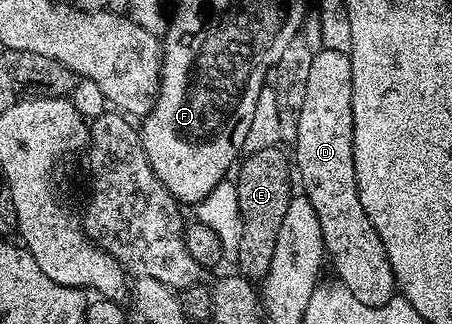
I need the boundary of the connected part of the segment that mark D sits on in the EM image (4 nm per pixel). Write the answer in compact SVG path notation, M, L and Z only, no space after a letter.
M324 48L314 53L306 96L296 118L295 170L301 173L299 186L305 189L302 190L303 197L311 200L311 208L315 208L315 216L319 216L325 253L328 261L333 261L336 281L349 290L354 303L385 308L394 301L397 281L391 272L387 252L383 252L383 240L379 240L379 232L371 228L371 220L367 220L367 212L363 212L363 204L359 204L359 188L355 184L351 60L348 53Z

